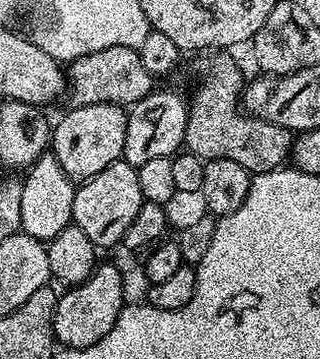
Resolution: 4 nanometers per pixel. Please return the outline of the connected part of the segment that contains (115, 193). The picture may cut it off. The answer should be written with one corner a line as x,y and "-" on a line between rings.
125,160
109,163
105,171
97,171
89,180
82,182
75,190
71,220
96,247
103,245
118,246
123,240
125,231
129,231
129,223
137,216
143,206
141,183
137,183
137,168

